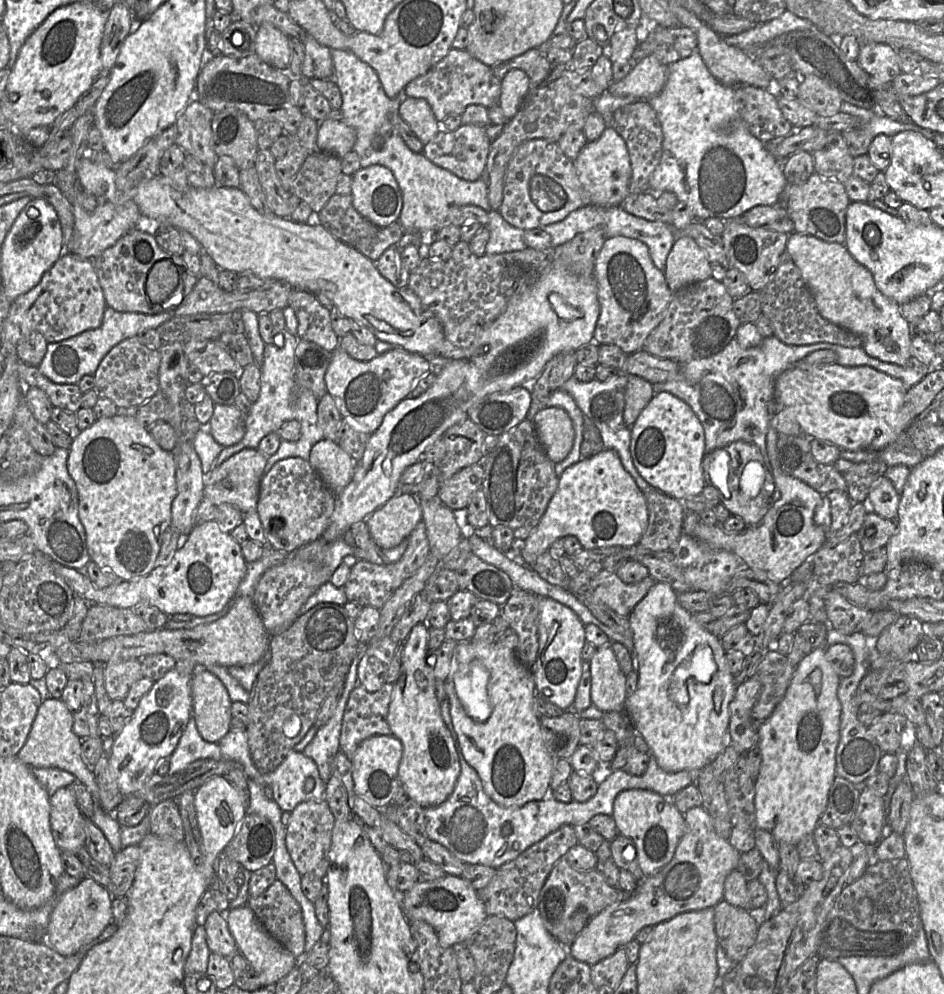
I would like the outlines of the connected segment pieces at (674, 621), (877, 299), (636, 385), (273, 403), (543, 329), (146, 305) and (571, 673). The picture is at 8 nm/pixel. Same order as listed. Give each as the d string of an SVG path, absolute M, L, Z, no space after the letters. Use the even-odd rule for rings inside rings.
M656 581L628 616L638 656L639 680L636 691L627 697L624 710L633 726L647 742L660 768L668 772L682 770L693 774L710 765L716 756L731 743L729 735L729 705L737 684L730 672L726 651L720 638L701 627L693 615L678 602L677 592L667 583Z
M793 232L788 235L786 251L799 269L819 314L827 321L857 334L866 353L881 361L905 366L911 360L911 327L902 316L900 305L886 297L876 286L870 271L856 261L844 244L825 242L812 235Z
M628 374L624 394L623 421L631 427L655 392L653 384L639 376Z
M286 307L283 310L283 314L286 322L286 330L281 333L284 336L284 345L282 347L278 347L274 343L265 345L261 369L261 391L258 400L252 405L250 414L245 420L245 435L239 443L223 448L217 459L213 462L212 468L220 467L224 461L243 449L258 449L260 441L267 434L277 431L287 421L296 420L301 424L301 437L295 442L281 440L278 451L267 460L265 473L276 462L286 458L299 457L309 461L312 447L317 442L325 439L318 424L318 399L309 390L301 391L297 398L294 395L295 350L300 341L297 336L298 319L291 307Z
M552 263L533 285L510 302L505 312L483 332L480 337L480 353L468 359L450 361L438 369L435 382L426 392L418 397L407 397L384 416L381 425L371 434L362 459L356 463L352 480L335 495L335 508L321 539L331 542L343 538L354 523L366 520L396 495L403 471L419 461L425 449L441 438L448 428L469 418L468 410L486 395L510 391L525 382L531 383L555 355L575 351L594 342L599 313L595 271L593 278L580 279L565 268Z
M150 228L134 229L94 259L94 266L107 306L119 312L159 315L175 312L193 290L199 278L188 271L182 255L165 252L158 245L154 233ZM161 260L167 260L175 264L179 272L179 284L164 303L153 304L147 296L145 285L150 270Z
M539 597L539 648L531 670L535 680L535 694L563 710L573 706L582 676L582 650L586 643L585 624L569 607L549 597Z

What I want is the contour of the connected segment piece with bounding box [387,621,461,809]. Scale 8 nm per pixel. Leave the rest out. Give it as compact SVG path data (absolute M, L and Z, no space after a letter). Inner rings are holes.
M424 623L416 624L403 646L400 676L394 683L392 699L389 705L387 722L392 735L403 744L403 754L398 771L398 780L409 800L425 808L436 807L443 803L453 792L460 775L460 762L452 734L445 724L440 703L436 696L436 678L433 665L435 657L428 656L430 649L437 649L443 641L442 632L432 632Z

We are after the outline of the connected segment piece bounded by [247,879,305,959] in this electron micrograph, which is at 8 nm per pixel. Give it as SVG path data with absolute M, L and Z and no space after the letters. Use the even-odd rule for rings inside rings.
M276 879L261 895L249 898L247 906L275 940L296 959L303 958L305 926L302 909L281 881Z

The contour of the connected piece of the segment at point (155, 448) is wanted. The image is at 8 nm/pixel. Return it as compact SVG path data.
M118 413L111 418L96 419L94 424L74 434L67 460L79 499L79 519L86 532L91 561L112 570L122 580L135 580L156 567L163 536L171 528L171 507L177 495L174 452L165 451L150 431L131 416Z

